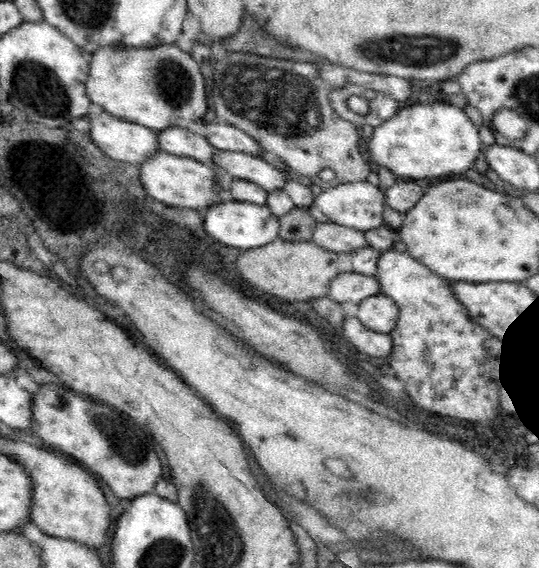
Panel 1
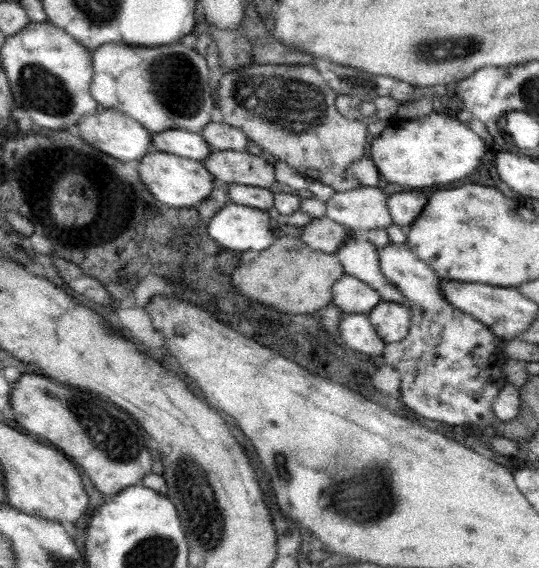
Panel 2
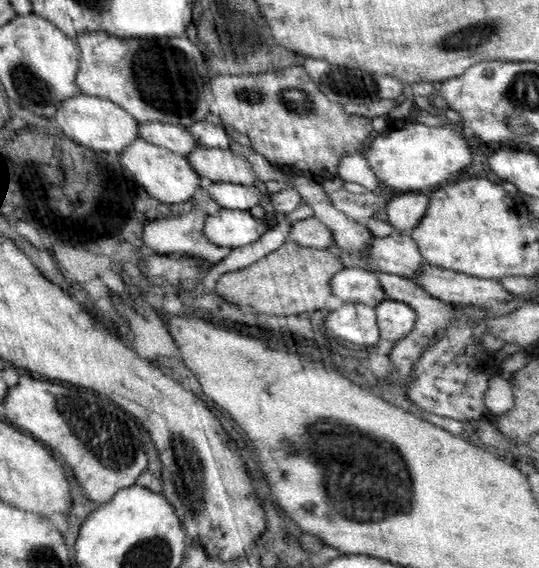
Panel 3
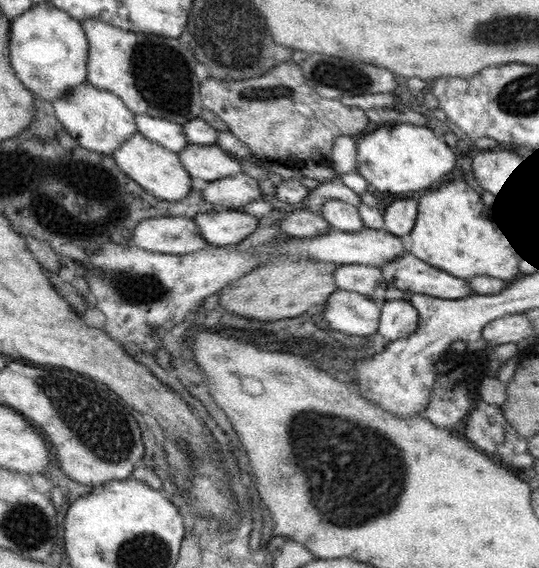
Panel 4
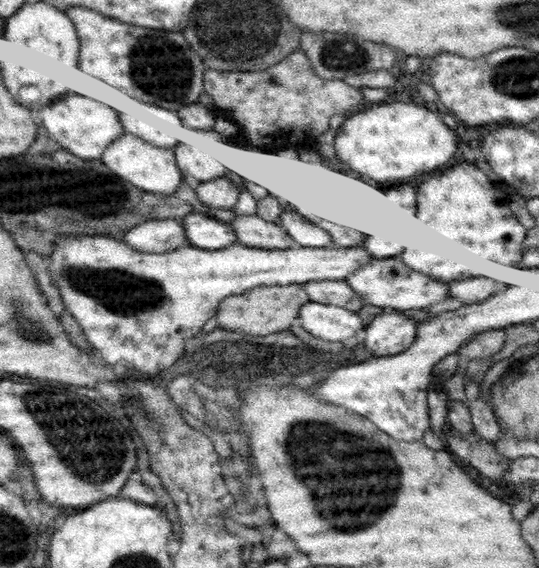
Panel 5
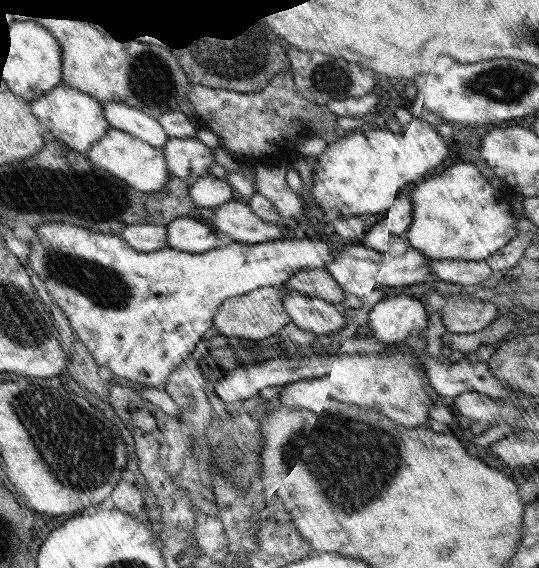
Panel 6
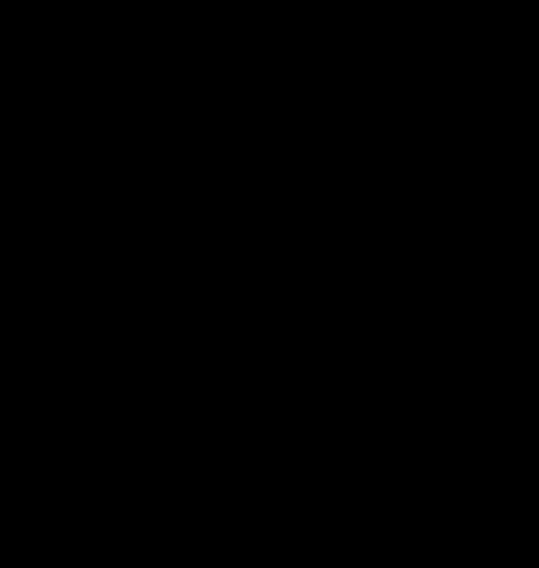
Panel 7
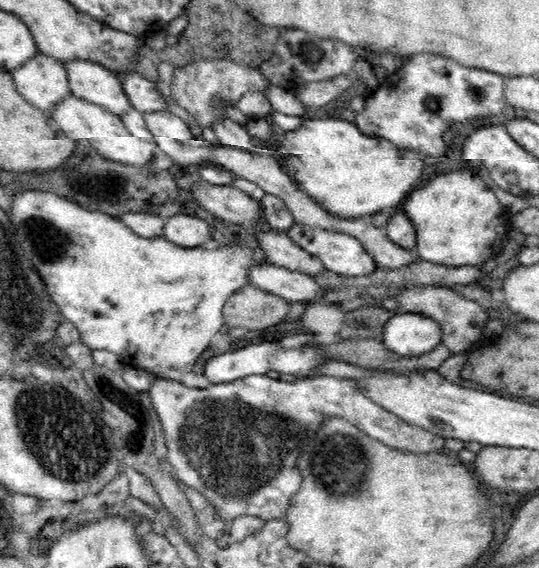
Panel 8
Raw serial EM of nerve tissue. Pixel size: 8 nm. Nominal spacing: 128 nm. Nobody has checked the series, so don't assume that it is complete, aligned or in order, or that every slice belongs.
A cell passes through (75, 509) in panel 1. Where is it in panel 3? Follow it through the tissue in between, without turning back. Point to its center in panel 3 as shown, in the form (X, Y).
(23, 476)

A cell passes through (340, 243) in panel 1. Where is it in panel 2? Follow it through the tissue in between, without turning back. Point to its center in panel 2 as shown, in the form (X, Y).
(324, 234)

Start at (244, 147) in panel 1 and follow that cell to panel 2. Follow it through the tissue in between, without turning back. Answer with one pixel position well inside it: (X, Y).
(219, 136)

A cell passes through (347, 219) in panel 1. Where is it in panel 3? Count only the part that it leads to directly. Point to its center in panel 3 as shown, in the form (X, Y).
(361, 207)

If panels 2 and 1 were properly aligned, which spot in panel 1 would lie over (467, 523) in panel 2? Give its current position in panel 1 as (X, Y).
(459, 517)

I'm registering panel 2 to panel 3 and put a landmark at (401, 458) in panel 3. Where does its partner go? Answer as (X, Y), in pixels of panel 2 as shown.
(395, 462)

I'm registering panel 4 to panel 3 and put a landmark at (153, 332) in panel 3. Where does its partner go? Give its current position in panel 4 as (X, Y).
(152, 331)

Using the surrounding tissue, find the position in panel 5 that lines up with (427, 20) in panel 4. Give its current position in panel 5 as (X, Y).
(435, 2)

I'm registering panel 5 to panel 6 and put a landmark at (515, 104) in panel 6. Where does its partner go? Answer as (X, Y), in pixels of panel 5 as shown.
(516, 98)

